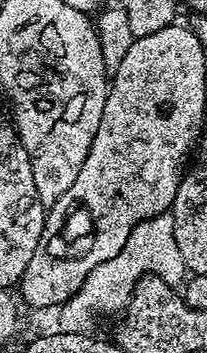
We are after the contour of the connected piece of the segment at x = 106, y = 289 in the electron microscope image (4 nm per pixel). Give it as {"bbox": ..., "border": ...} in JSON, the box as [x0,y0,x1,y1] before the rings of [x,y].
{"bbox":[57,213,187,333],"border":[[[158,213],[134,226],[125,239],[125,248],[118,255],[97,263],[89,271],[89,276],[80,280],[79,286],[66,303],[62,303],[57,315],[57,327],[63,331],[85,333],[90,330],[96,315],[120,312],[128,304],[134,287],[152,273],[170,285],[182,282],[181,274],[187,271],[186,264],[177,252],[174,243],[173,224],[164,214]]]}

